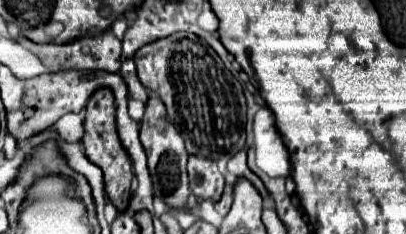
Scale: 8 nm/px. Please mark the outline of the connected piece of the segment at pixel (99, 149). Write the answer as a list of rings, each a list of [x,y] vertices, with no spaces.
[[[101,88],[97,90],[89,104],[87,104],[87,116],[85,116],[85,136],[83,136],[83,148],[87,158],[103,170],[103,180],[105,180],[105,194],[107,200],[117,208],[117,212],[127,210],[129,198],[131,198],[131,180],[133,180],[133,170],[131,170],[131,158],[121,146],[121,140],[117,136],[117,126],[115,126],[115,100],[111,90]]]

